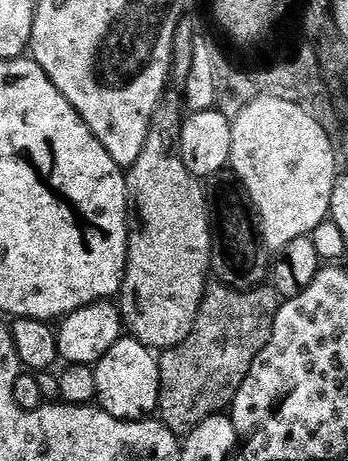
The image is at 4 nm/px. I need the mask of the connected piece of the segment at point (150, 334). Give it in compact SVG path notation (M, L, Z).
M184 16L177 25L173 37L173 60L171 80L161 96L156 112L149 124L144 148L126 175L126 196L129 232L129 256L126 259L125 278L118 295L119 314L127 333L155 352L165 352L179 346L191 334L195 316L199 312L202 298L208 289L212 270L209 201L203 183L188 172L181 156L178 142L185 113L185 92L192 68L192 52L196 41L196 22L191 16Z

